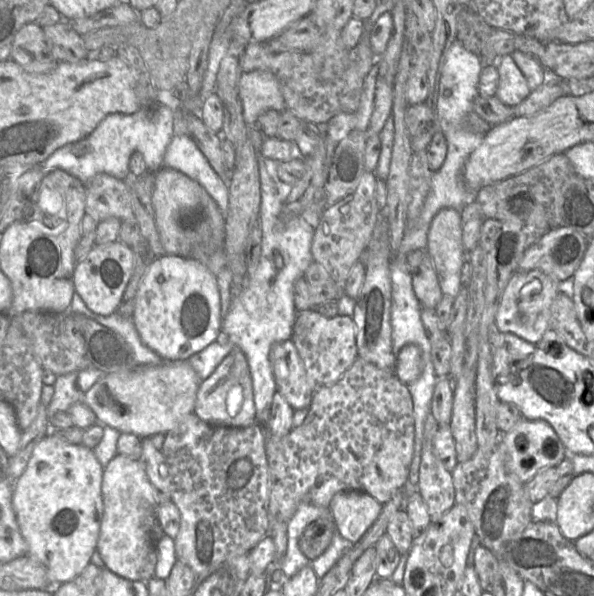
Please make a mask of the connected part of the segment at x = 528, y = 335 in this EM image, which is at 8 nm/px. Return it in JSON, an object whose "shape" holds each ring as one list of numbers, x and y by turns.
{"shape":[[539,270,516,271,509,279,496,313,500,332,512,333,530,343,539,342,551,329,550,307,559,292,559,283]]}

